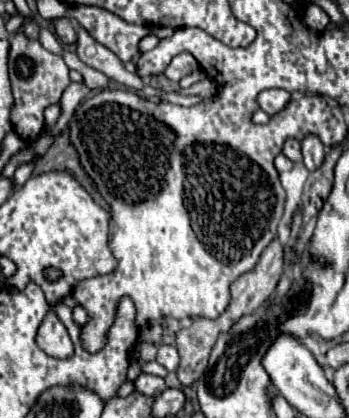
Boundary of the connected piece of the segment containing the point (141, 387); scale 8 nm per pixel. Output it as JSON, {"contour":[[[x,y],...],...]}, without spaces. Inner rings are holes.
{"contour":[[[140,374],[134,384],[136,384],[136,390],[146,394],[146,396],[158,396],[158,394],[162,394],[166,390],[164,378],[152,376],[152,374]]]}

